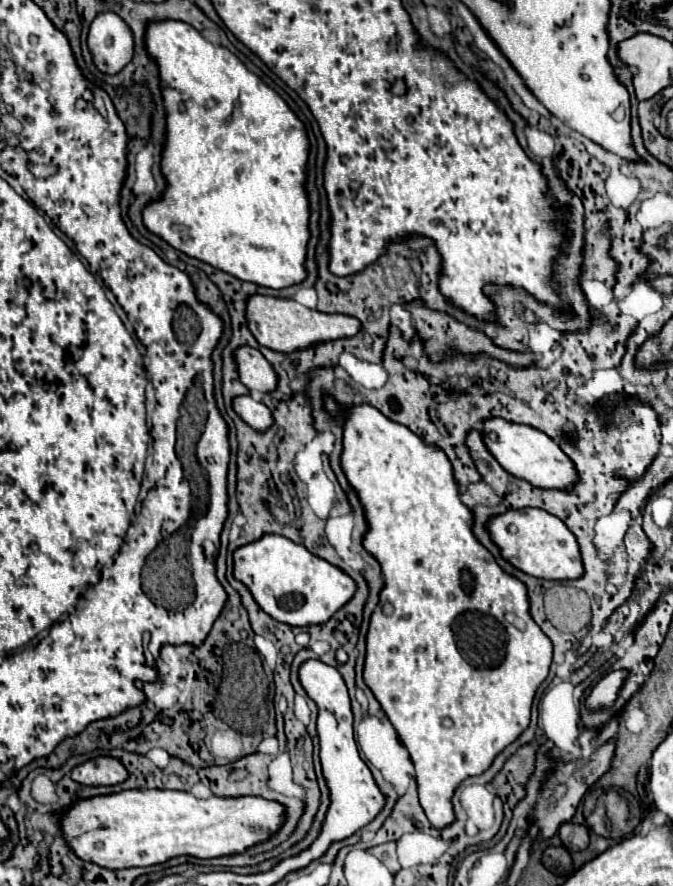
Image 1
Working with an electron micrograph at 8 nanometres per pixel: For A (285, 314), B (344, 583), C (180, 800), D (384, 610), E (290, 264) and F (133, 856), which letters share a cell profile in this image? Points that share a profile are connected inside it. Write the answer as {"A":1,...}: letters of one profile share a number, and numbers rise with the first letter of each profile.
{"A":1,"B":2,"C":3,"D":4,"E":5,"F":3}

